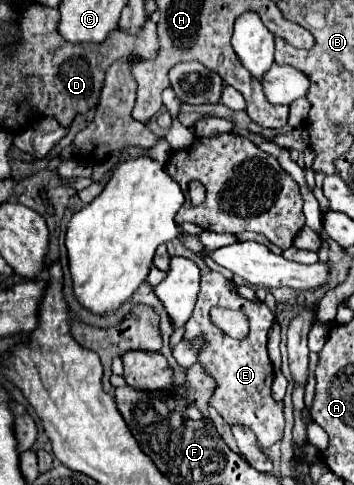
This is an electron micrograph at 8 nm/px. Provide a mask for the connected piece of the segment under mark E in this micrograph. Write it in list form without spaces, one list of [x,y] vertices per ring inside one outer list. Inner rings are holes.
[[[212,271],[202,277],[198,301],[194,307],[192,317],[186,323],[186,339],[204,337],[206,345],[198,357],[198,361],[204,365],[204,369],[218,381],[218,387],[210,399],[210,405],[224,417],[224,421],[242,423],[250,427],[256,433],[258,445],[262,449],[274,445],[282,439],[284,431],[284,413],[282,403],[276,403],[270,395],[270,387],[274,381],[274,367],[268,357],[268,331],[274,323],[274,313],[266,307],[266,303],[248,301],[238,293],[238,285],[232,279],[226,279],[222,273]],[[222,307],[222,309],[236,309],[244,311],[250,323],[250,333],[246,339],[232,339],[228,337],[220,327],[216,327],[210,319],[210,309]]]

